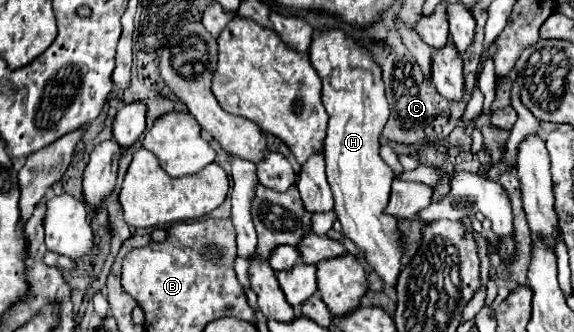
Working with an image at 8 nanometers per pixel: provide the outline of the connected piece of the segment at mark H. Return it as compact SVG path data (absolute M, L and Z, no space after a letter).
M321 29L315 31L309 45L309 59L315 71L323 81L323 105L329 113L329 127L325 137L325 161L327 161L327 183L331 187L335 199L335 211L343 225L343 235L349 237L359 249L365 249L367 263L373 265L377 275L385 281L385 285L395 285L401 271L401 239L397 231L397 219L385 215L385 207L389 203L391 183L395 179L393 171L379 157L379 135L389 117L389 103L385 97L385 87L381 81L381 67L373 61L373 55L357 45L343 29Z

